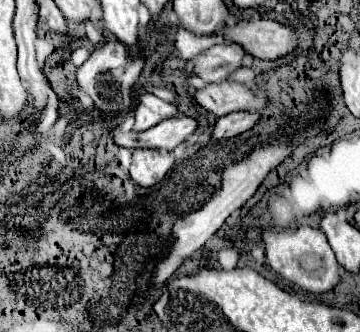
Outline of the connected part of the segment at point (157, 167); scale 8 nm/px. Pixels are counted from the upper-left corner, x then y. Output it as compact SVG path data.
M153 148L133 150L133 164L129 174L139 186L155 186L165 178L173 166L173 152L161 152Z

